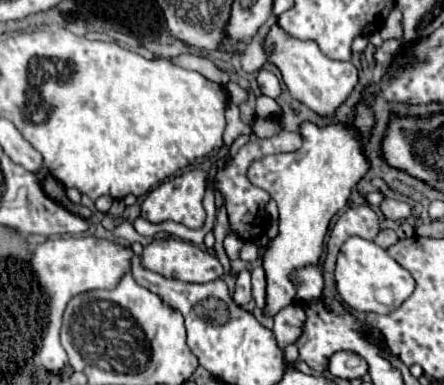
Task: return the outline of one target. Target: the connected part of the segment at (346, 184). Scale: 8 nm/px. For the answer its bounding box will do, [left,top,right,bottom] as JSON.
[248,121,368,317]

